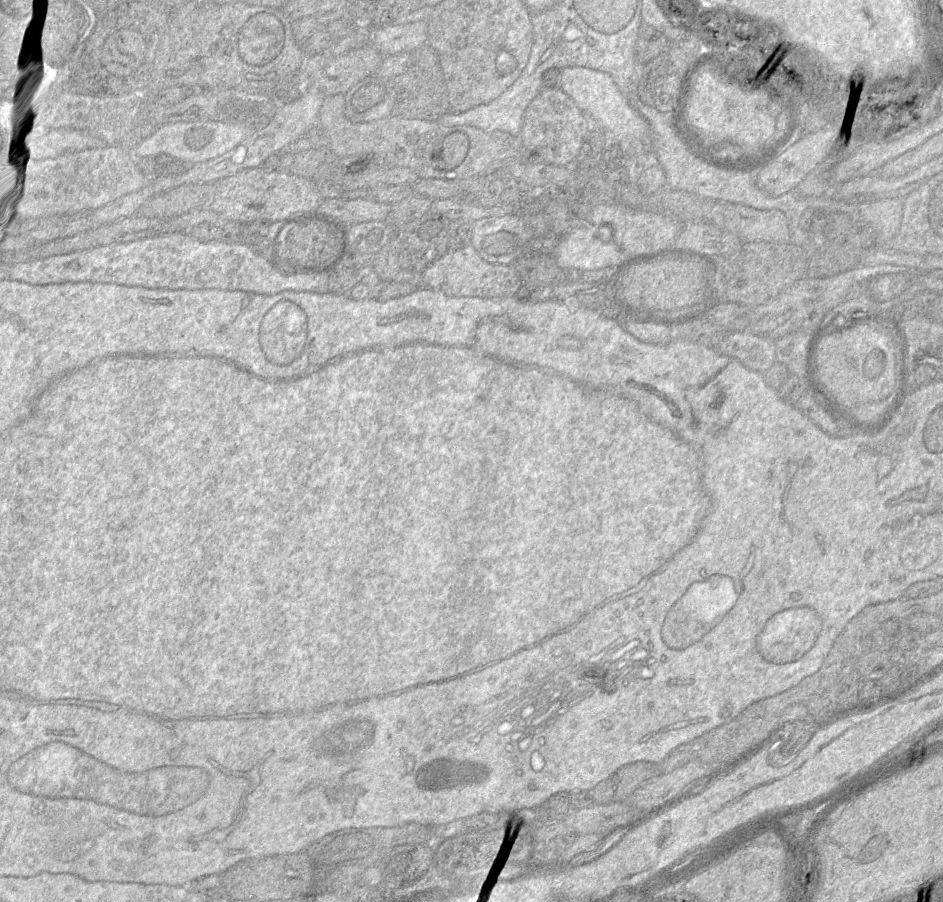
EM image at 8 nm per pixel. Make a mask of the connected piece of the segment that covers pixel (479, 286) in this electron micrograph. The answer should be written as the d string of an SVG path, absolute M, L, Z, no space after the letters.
M470 244L450 250L422 272L422 285L452 297L509 298L524 284L512 265L494 265L481 258Z

